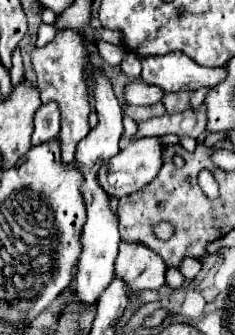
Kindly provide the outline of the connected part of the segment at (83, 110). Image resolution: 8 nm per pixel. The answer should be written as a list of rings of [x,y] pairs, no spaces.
[[[58,30],[56,38],[32,52],[32,66],[38,74],[38,92],[44,104],[56,102],[62,114],[62,128],[58,134],[62,162],[72,164],[78,142],[88,134],[88,114],[90,114],[90,86],[84,76],[84,62],[88,60],[86,46],[74,30]]]

